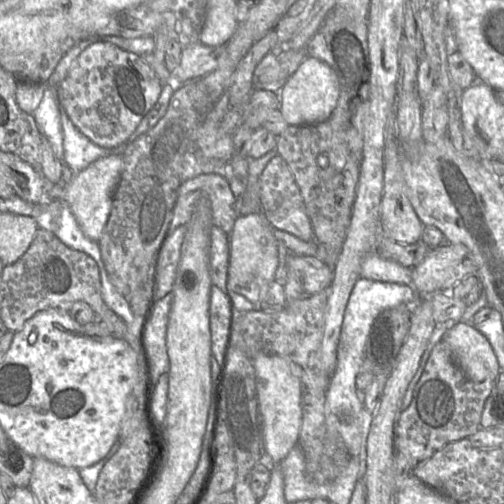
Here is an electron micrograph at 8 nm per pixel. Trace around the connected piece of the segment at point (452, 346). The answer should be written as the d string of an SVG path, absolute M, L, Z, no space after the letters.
M458 322L444 337L454 361L474 381L496 381L501 372L495 352L488 339L472 324Z

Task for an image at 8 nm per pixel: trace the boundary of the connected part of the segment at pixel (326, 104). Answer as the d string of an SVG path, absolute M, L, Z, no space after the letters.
M306 56L280 91L279 110L289 125L310 125L327 120L339 97L335 72L322 61Z

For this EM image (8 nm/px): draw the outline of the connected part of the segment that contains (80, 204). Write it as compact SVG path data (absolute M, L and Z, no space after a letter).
M106 156L99 158L85 169L75 173L71 182L67 185L64 200L68 203L82 232L91 240L99 241L108 221L112 208L113 194L120 181L122 170L122 156Z

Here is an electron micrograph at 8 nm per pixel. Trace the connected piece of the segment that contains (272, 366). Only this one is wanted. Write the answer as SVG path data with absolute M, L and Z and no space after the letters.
M254 355L252 364L256 375L264 453L278 464L299 442L302 424L301 370L294 362L278 355Z

